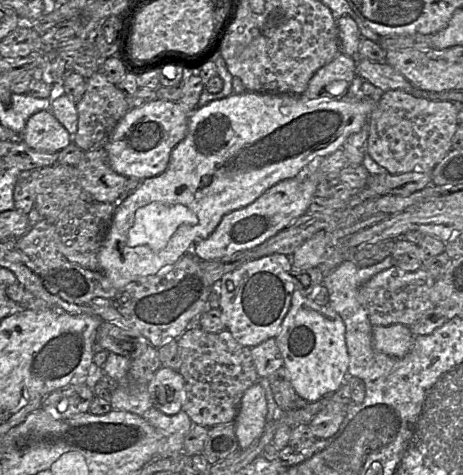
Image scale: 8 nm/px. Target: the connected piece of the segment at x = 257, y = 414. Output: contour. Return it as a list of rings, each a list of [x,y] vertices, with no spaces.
[[[259,382],[243,394],[234,420],[235,434],[240,449],[247,449],[261,435],[266,425],[267,400]]]

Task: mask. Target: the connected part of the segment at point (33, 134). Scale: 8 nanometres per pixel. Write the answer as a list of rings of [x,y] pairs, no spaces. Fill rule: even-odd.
[[[39,111],[27,121],[21,140],[39,152],[59,152],[73,141],[73,136],[50,111]]]

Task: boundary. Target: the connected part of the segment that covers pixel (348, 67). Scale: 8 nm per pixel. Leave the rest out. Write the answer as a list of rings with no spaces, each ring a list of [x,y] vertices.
[[[339,53],[331,62],[315,72],[302,96],[309,100],[318,98],[341,100],[357,76],[357,58]]]

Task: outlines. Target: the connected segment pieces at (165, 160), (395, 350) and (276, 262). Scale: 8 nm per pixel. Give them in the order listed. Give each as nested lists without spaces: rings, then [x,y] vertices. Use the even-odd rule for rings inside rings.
[[[156,99],[130,108],[102,146],[107,152],[110,167],[127,178],[144,180],[160,175],[168,167],[172,150],[187,134],[189,115],[190,112],[178,102],[168,100]]]
[[[403,324],[373,326],[372,329],[374,349],[396,358],[402,358],[409,353],[413,347],[414,338],[410,328]]]
[[[271,254],[246,262],[221,277],[219,309],[223,315],[225,329],[230,331],[238,343],[252,348],[278,335],[296,289],[292,269],[289,256]],[[228,281],[234,283],[234,289],[231,291],[227,287]]]

